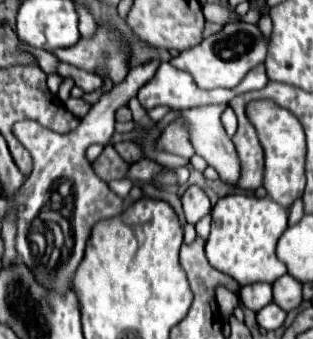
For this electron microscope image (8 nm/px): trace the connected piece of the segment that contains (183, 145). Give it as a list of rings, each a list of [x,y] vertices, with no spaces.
[[[174,120],[166,126],[162,138],[158,140],[158,148],[184,158],[192,158],[196,154],[194,146],[190,144],[190,130],[184,128],[182,120]]]

